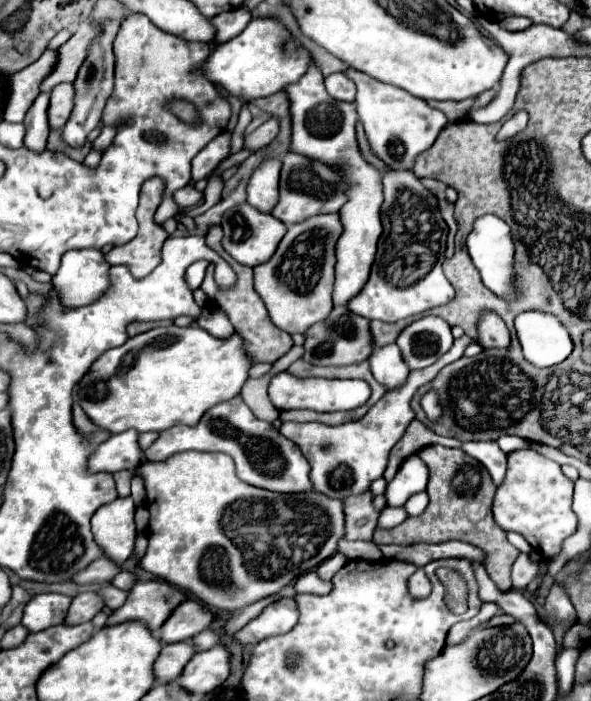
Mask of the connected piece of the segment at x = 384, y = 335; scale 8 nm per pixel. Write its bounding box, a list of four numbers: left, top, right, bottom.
[370,321,396,349]

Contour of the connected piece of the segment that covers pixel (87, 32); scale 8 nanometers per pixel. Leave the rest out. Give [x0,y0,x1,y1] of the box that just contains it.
[40,21,96,93]

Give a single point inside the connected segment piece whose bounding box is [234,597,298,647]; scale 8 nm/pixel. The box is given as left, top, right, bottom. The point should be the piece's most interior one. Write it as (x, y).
(279, 617)

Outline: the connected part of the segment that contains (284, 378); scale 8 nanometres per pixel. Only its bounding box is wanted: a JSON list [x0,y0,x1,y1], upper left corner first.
[268,371,370,413]

